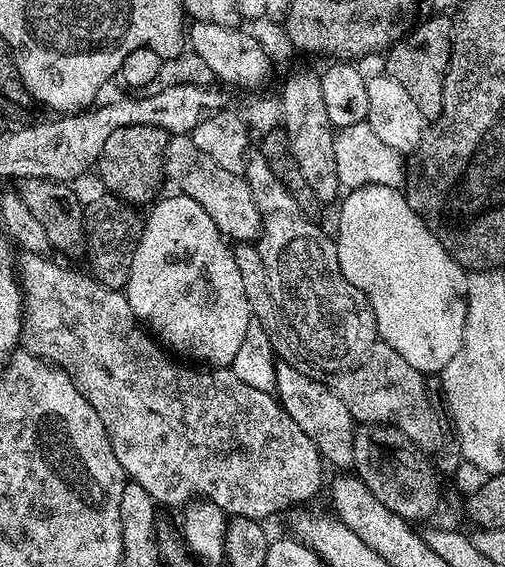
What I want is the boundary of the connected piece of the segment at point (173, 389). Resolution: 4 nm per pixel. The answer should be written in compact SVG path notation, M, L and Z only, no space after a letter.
M26 252L20 253L17 258L17 273L21 279L21 285L23 287L23 336L21 339L22 345L31 354L35 354L39 358L43 358L46 362L50 362L51 365L59 367L75 382L75 386L85 396L85 400L89 400L89 404L93 404L93 408L97 412L97 416L101 416L101 424L105 424L105 432L107 433L107 439L109 444L113 448L113 456L117 456L117 460L121 464L121 468L127 473L128 479L134 480L141 484L141 488L145 488L145 492L149 492L149 496L156 504L160 504L162 507L165 506L179 506L183 508L188 505L192 500L203 499L213 504L217 504L217 508L221 508L228 514L228 516L238 516L241 518L258 518L260 520L267 520L274 510L282 508L286 502L299 502L295 504L307 504L311 497L318 492L323 486L323 466L325 467L325 459L320 454L317 444L313 444L313 440L309 440L309 436L305 436L305 432L301 432L301 428L297 428L297 424L293 424L293 420L287 415L282 406L279 405L278 401L270 393L266 394L263 390L258 390L255 386L250 386L247 382L242 382L237 375L234 374L234 369L231 368L195 368L199 370L190 370L187 366L178 366L174 362L176 359L172 357L170 353L165 352L164 347L160 345L158 341L140 323L137 321L134 312L129 308L129 300L127 299L126 293L122 289L114 290L112 287L103 286L94 277L85 274L78 274L75 270L66 270L63 266L58 266L55 262L50 262L50 257L41 254L28 254Z

